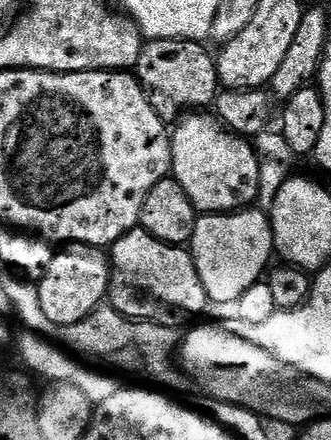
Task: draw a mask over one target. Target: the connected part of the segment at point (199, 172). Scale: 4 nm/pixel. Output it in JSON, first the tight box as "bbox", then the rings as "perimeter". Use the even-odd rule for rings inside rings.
{"bbox":[170,111,263,199],"perimeter":[[[194,111],[186,115],[191,117],[183,116],[175,129],[173,126],[170,137],[173,176],[194,199],[199,199],[205,193],[238,193],[241,189],[256,184],[263,169],[257,148],[251,142],[249,145],[245,136],[227,128],[217,116],[209,117],[200,112],[204,111]]]}

